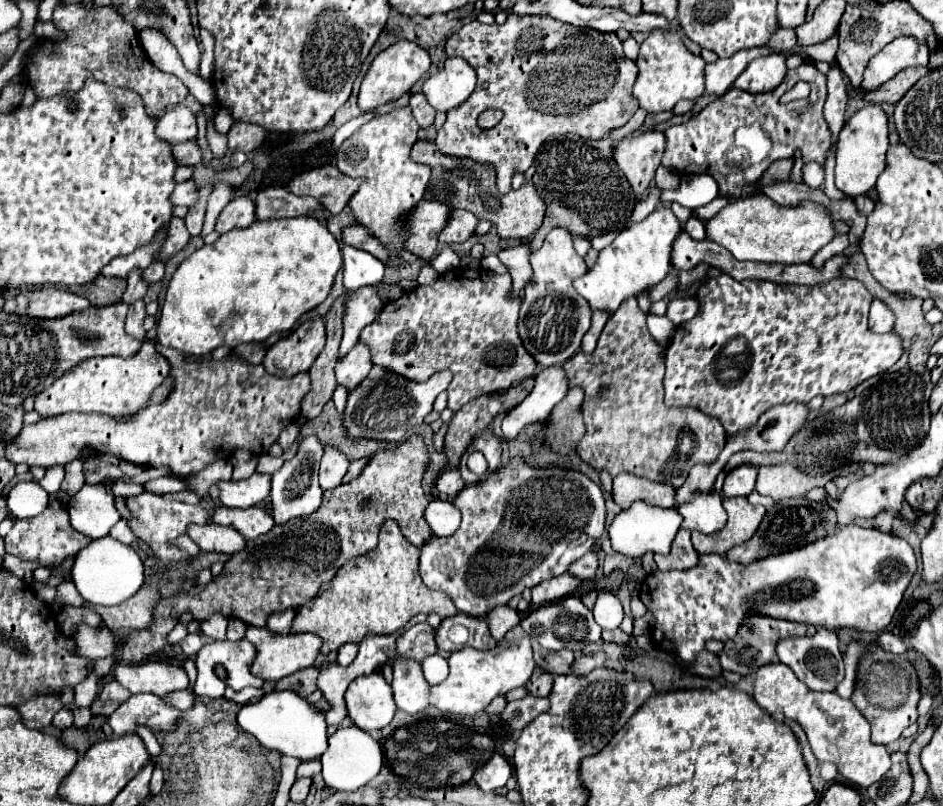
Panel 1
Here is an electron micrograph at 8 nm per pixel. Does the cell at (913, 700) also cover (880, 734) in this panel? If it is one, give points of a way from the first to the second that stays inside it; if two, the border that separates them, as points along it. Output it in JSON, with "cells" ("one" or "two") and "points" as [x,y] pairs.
{"cells":"one","points":[[882,736]]}

